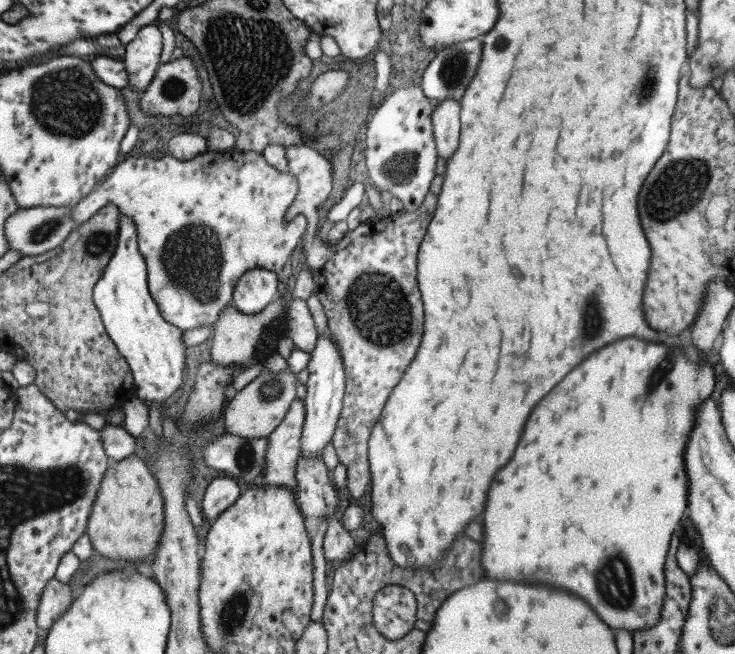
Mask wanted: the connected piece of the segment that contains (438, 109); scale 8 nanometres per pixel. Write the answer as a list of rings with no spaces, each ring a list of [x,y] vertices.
[[[453,98],[435,103],[431,129],[438,156],[447,160],[457,149],[460,134],[460,105]]]

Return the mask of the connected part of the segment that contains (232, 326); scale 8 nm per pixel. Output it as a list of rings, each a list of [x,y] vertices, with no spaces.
[[[277,297],[273,299],[261,312],[257,314],[243,314],[241,310],[235,310],[235,306],[229,303],[221,309],[217,320],[214,322],[214,330],[211,336],[211,347],[209,356],[215,364],[219,366],[240,366],[249,367],[251,364],[258,362],[261,358],[256,358],[253,354],[256,350],[256,344],[259,341],[261,330],[277,319],[283,310],[283,299]]]

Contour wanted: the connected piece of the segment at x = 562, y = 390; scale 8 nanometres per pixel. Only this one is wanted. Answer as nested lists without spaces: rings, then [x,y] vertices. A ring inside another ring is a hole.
[[[623,338],[589,354],[541,402],[537,402],[537,406],[531,410],[525,422],[523,434],[517,442],[511,460],[495,474],[495,484],[487,494],[487,504],[483,512],[483,550],[487,548],[487,552],[481,554],[483,577],[500,582],[529,580],[541,584],[547,582],[551,586],[561,584],[559,588],[565,588],[587,600],[587,604],[601,616],[601,621],[611,630],[625,629],[633,634],[633,631],[656,626],[664,602],[663,569],[669,541],[687,508],[687,475],[683,462],[685,444],[693,430],[697,406],[711,396],[713,386],[715,386],[713,367],[704,356],[698,355],[691,360],[687,348],[683,347],[682,343],[681,346],[669,348],[665,342],[661,344],[661,342],[645,342],[637,338]]]

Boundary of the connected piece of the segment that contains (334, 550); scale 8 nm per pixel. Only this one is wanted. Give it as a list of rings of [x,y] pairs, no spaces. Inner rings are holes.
[[[335,517],[329,518],[322,539],[324,560],[336,563],[341,558],[351,557],[355,547],[353,538],[343,525]]]

